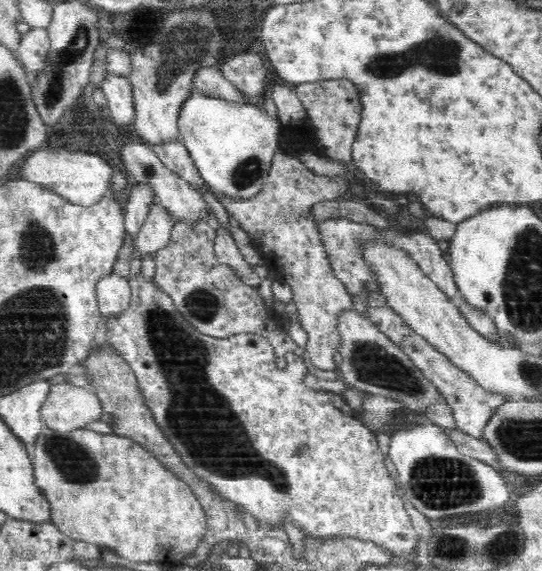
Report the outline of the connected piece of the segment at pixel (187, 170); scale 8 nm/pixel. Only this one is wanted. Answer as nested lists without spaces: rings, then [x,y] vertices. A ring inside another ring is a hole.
[[[180,138],[176,141],[154,144],[152,149],[173,174],[178,175],[190,185],[197,185],[206,191],[206,185],[202,183],[189,152]]]

